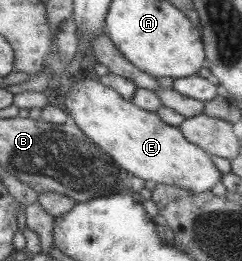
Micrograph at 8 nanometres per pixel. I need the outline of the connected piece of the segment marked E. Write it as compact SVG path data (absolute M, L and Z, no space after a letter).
M86 73L72 83L64 104L81 131L130 175L197 193L211 191L215 184L223 182L223 174L211 160L212 155L187 140L179 127L167 124L156 112L137 106L93 74Z

